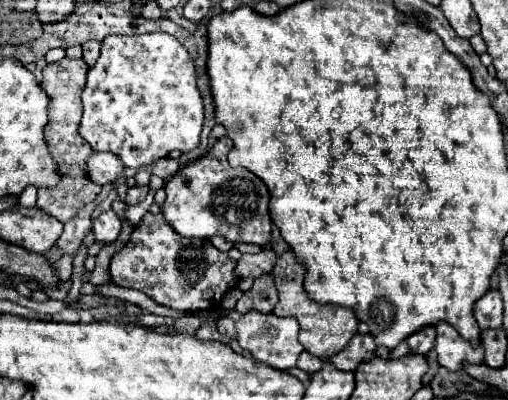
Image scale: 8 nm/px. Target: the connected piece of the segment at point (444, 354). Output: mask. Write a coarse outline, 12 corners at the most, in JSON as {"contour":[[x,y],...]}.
{"contour":[[445,321],[435,325],[435,351],[443,367],[483,363],[483,347],[465,341]]}

